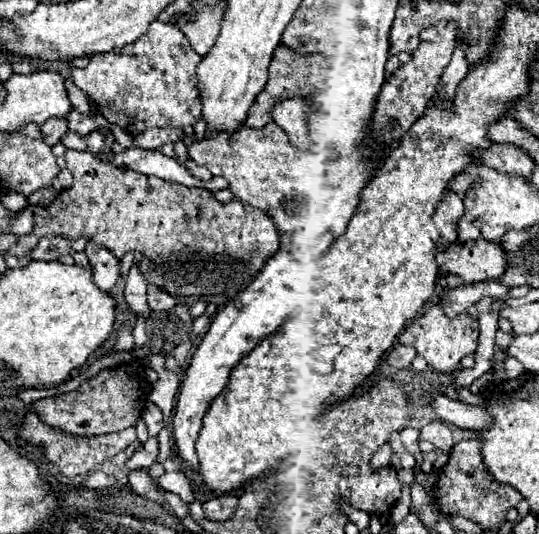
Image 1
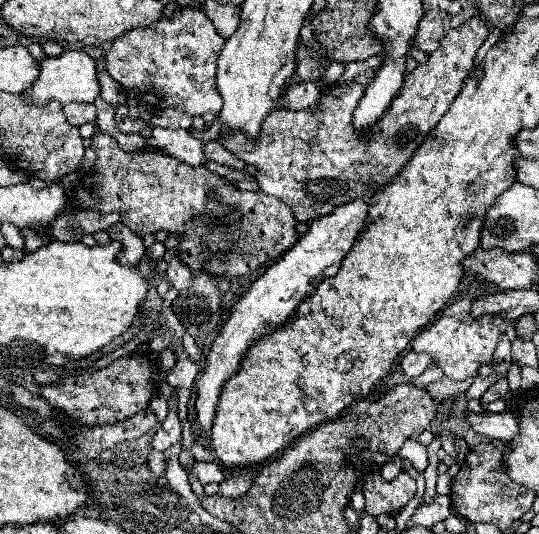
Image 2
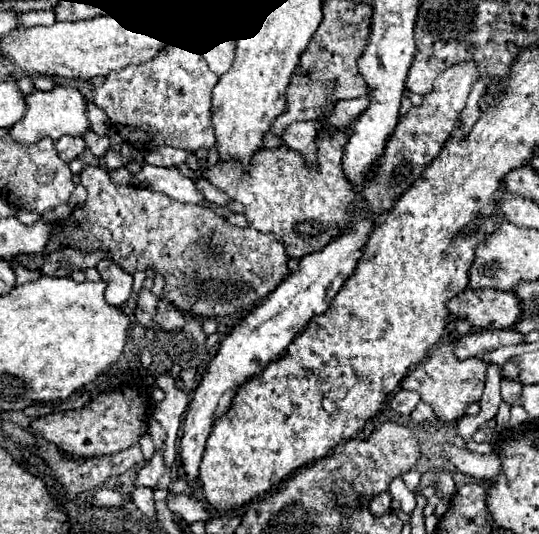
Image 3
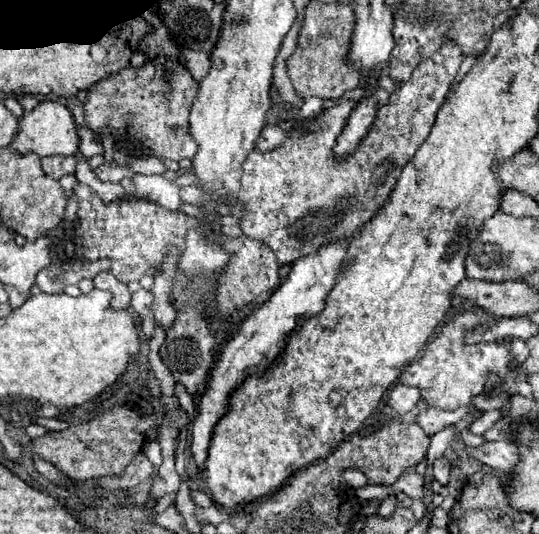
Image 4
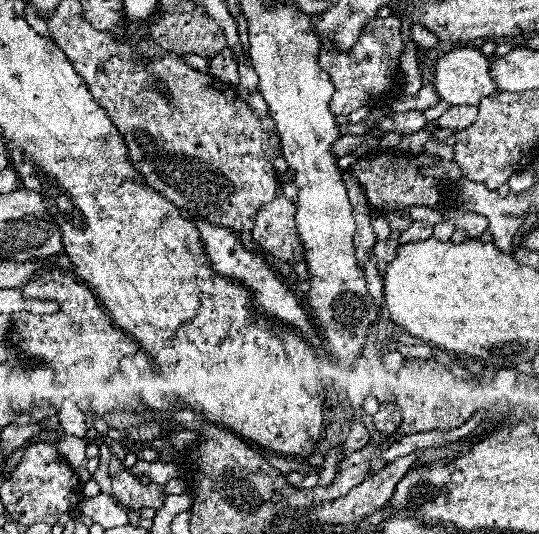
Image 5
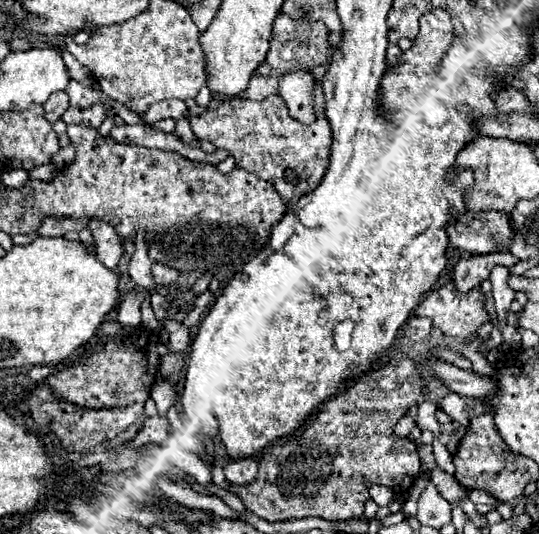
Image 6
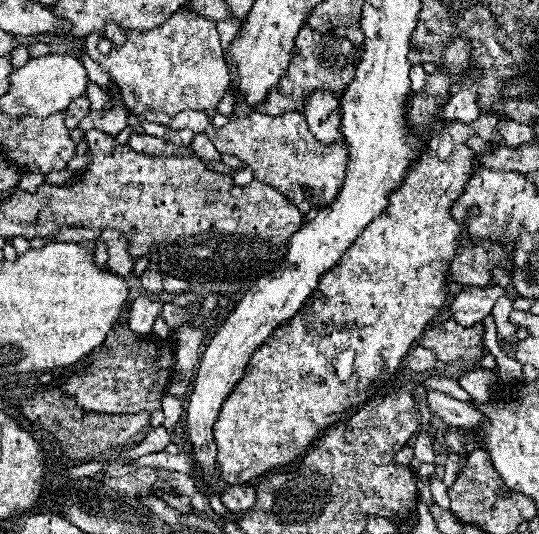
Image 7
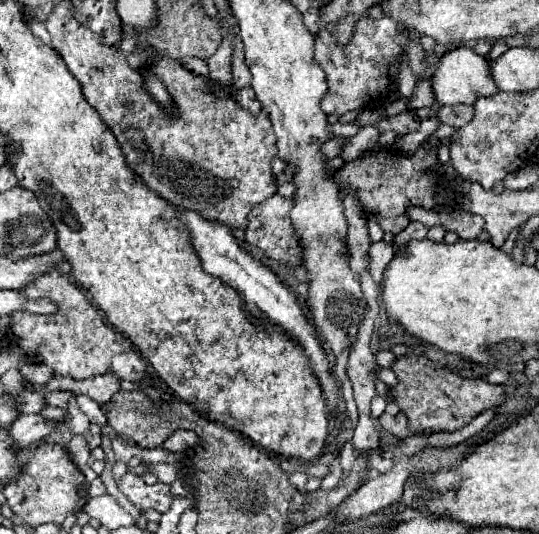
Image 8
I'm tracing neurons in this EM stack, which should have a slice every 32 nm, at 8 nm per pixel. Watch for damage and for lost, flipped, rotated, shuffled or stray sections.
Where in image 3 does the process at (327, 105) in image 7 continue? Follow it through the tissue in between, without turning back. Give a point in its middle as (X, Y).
(300, 136)

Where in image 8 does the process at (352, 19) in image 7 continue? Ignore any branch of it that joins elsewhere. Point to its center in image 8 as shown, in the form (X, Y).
(181, 31)

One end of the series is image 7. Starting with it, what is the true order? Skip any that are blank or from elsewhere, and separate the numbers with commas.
7, 6, 1, 3, 2, 4, 8, 5

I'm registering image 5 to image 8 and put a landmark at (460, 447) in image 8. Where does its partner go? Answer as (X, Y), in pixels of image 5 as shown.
(454, 447)

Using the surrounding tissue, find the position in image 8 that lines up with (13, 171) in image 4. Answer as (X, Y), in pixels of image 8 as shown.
(503, 116)

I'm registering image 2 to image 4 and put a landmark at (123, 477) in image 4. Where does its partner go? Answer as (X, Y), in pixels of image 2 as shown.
(128, 428)

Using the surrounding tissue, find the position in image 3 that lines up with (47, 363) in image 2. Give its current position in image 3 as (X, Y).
(35, 397)

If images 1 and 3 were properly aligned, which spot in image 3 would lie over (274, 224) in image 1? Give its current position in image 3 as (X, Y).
(285, 248)

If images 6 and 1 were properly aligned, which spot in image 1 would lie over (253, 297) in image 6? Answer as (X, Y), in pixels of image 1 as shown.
(245, 324)

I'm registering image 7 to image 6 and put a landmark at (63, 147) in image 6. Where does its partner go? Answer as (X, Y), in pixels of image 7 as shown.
(82, 153)

